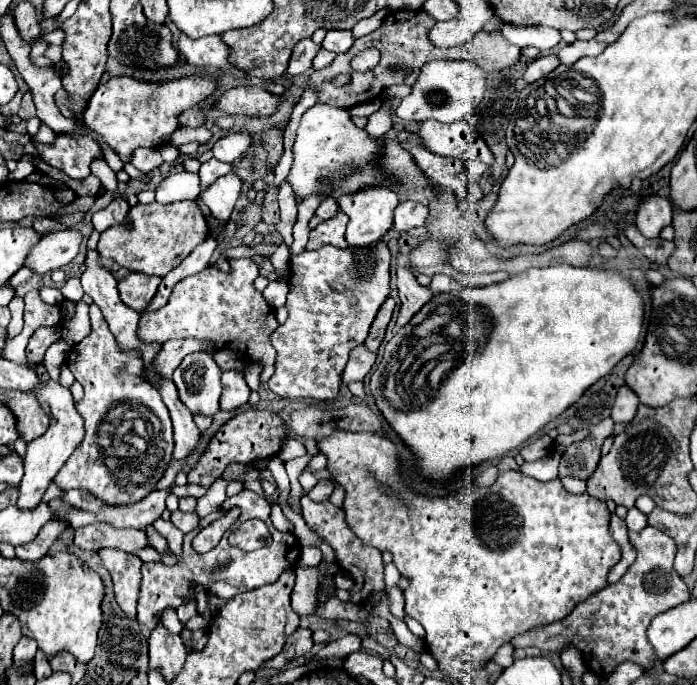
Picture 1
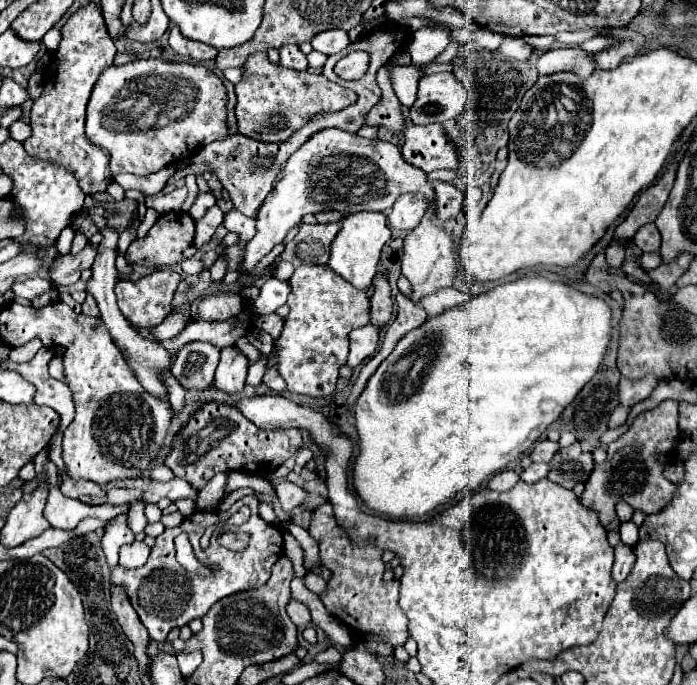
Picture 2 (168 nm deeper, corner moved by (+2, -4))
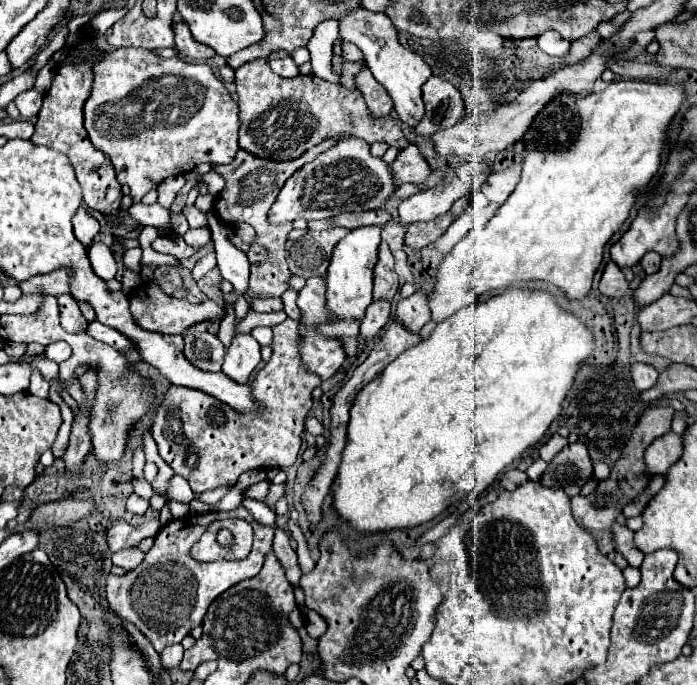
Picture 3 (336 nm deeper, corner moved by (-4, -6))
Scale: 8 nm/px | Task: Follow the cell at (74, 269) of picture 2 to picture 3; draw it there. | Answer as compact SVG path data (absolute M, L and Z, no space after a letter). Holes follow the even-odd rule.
M58 267L52 273L34 275L28 281L22 281L20 287L24 293L48 293L48 295L62 295L70 291L70 267Z

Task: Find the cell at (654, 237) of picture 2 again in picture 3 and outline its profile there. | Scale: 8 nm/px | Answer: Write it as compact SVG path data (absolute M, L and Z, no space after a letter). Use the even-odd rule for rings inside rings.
M648 251L644 257L642 257L642 269L650 275L650 273L656 273L658 271L658 267L660 267L660 255L656 253L656 251Z

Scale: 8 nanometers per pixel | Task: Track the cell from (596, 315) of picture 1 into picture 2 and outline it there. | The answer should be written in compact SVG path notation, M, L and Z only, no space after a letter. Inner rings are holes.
M534 275L534 277L522 277L518 281L510 281L504 285L496 285L488 293L474 297L464 305L452 307L438 317L430 317L418 329L406 333L406 337L402 337L402 341L398 341L398 345L394 347L394 353L390 353L390 357L386 357L386 361L370 377L364 391L354 403L358 447L360 447L354 469L352 469L354 493L374 513L386 515L390 519L406 519L406 517L422 517L430 513L438 505L452 501L452 497L466 487L472 487L472 489L480 487L484 479L502 471L510 461L518 459L520 455L526 455L532 443L540 439L544 429L560 417L566 405L570 405L574 397L580 393L580 389L594 377L610 343L610 331L612 331L610 321L612 321L612 311L602 299L584 295L564 285L562 281L550 281L546 277Z

